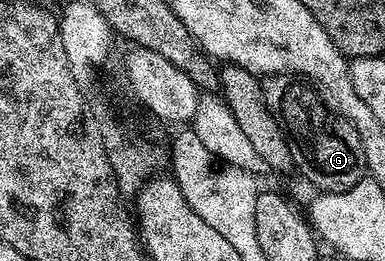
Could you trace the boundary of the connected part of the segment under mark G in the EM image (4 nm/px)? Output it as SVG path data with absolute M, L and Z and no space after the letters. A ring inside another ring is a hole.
M270 74L261 81L260 88L266 108L270 108L274 120L278 120L282 128L295 169L298 174L300 170L306 181L313 182L317 191L342 192L365 177L364 153L358 132L333 116L307 81L286 74Z

